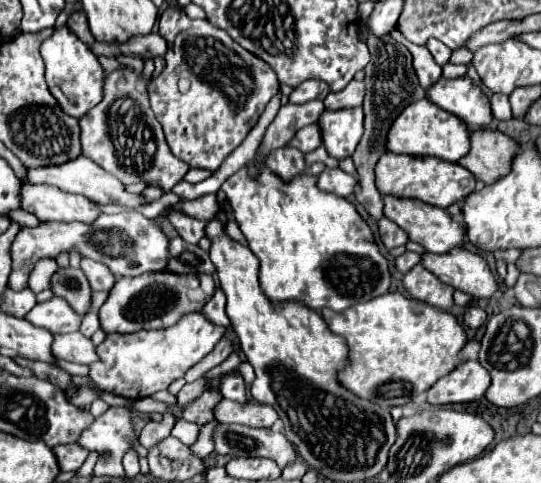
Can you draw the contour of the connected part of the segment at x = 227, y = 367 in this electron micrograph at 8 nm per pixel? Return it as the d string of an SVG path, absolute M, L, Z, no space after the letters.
M232 353L222 364L211 369L204 375L204 377L207 379L213 379L214 377L220 376L224 373L227 373L228 371L238 368L240 363L241 361L239 356L237 356L235 353Z

